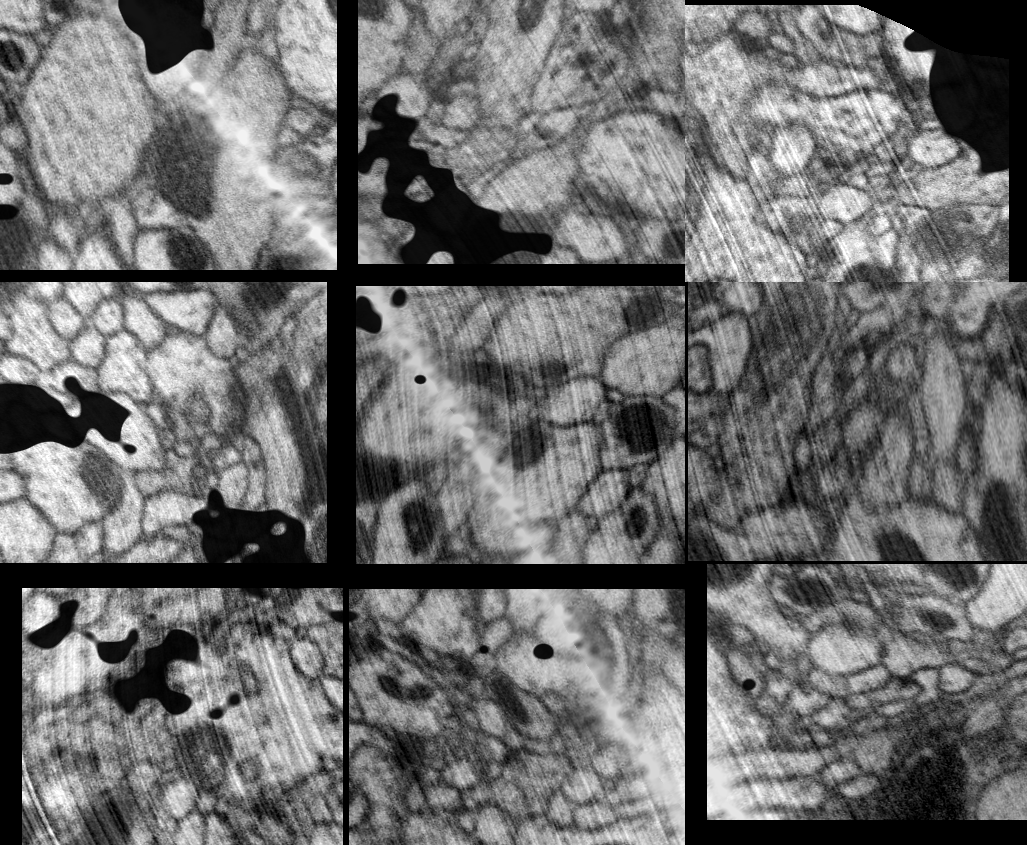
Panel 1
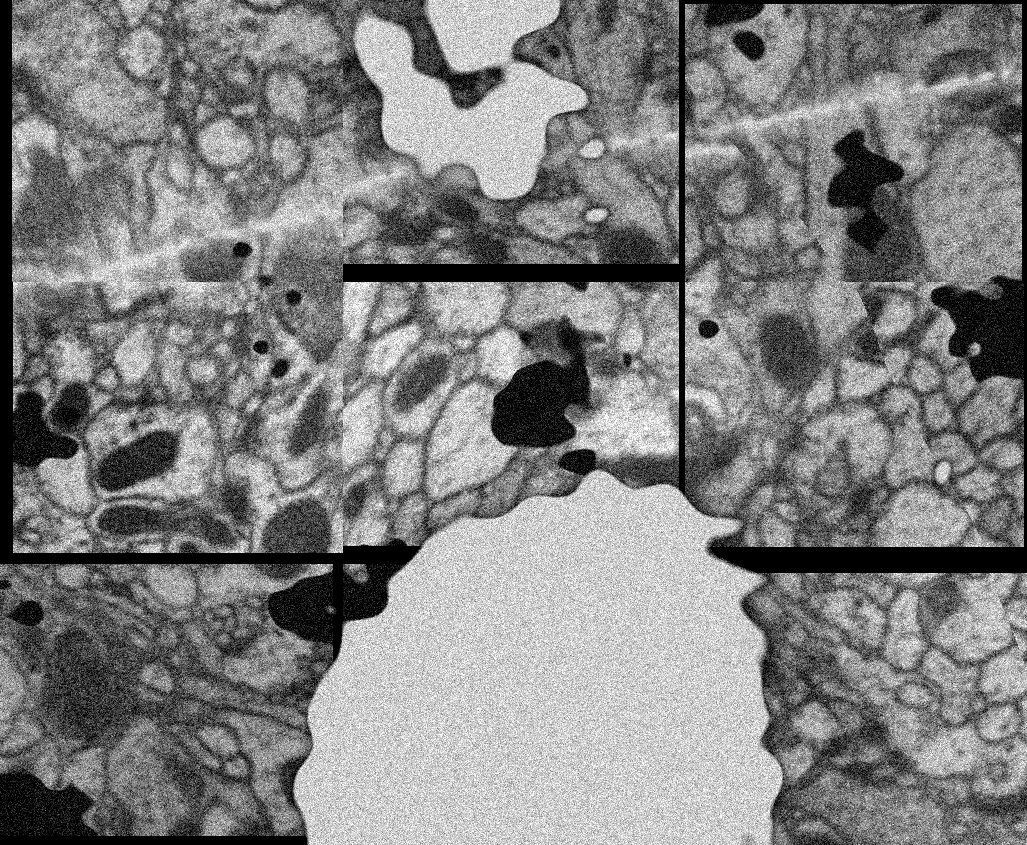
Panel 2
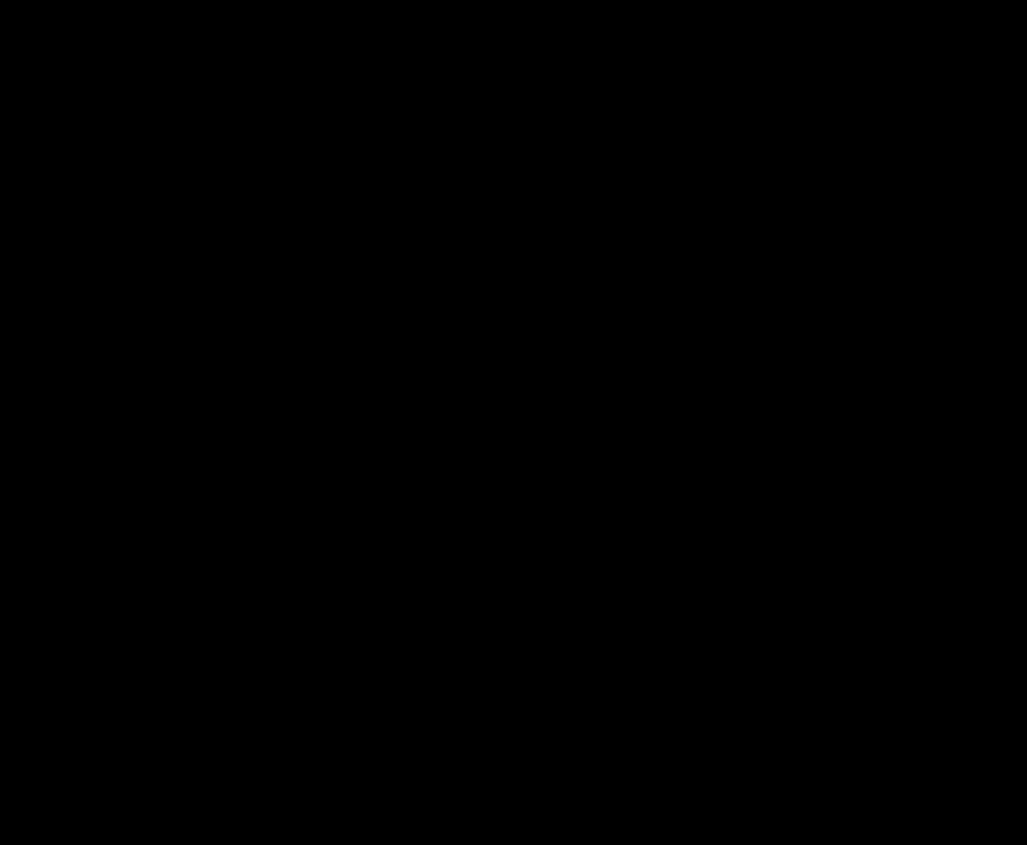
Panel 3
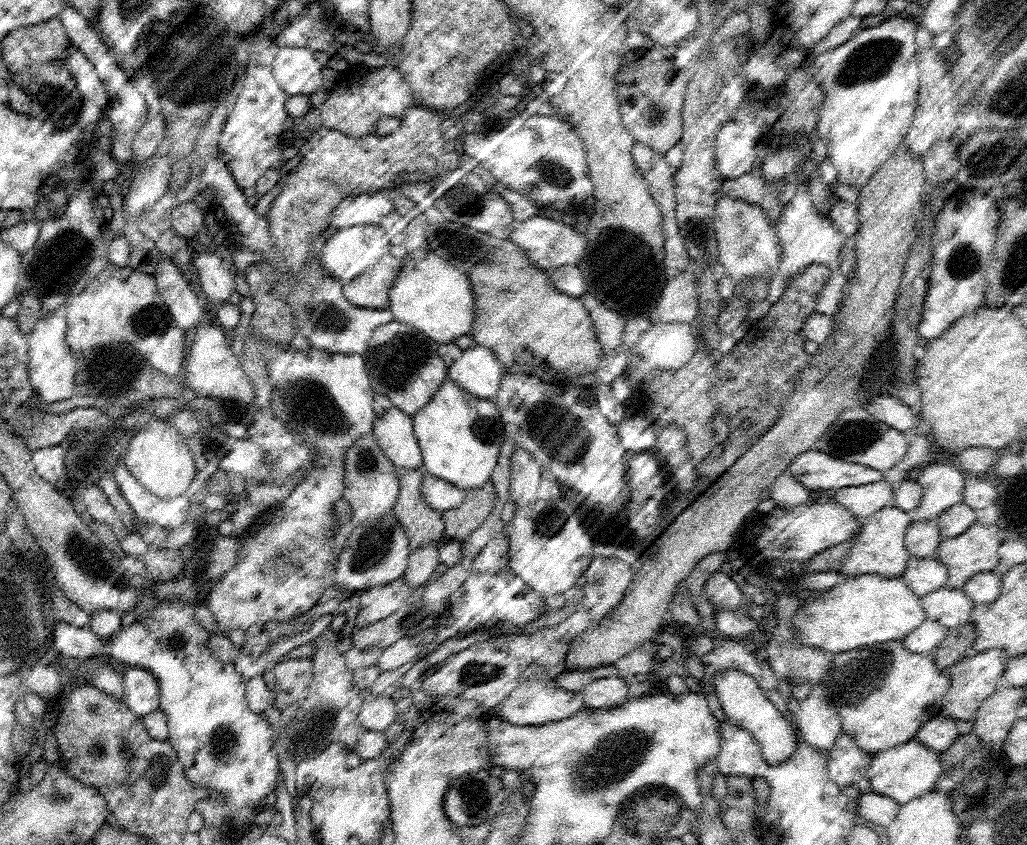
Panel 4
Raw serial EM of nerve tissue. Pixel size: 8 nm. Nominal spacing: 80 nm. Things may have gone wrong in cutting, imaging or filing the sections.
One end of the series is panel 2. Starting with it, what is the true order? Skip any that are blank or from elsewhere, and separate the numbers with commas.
2, 1, 4

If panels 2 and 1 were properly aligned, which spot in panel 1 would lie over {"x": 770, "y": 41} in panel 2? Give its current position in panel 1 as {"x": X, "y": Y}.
{"x": 314, "y": 43}

